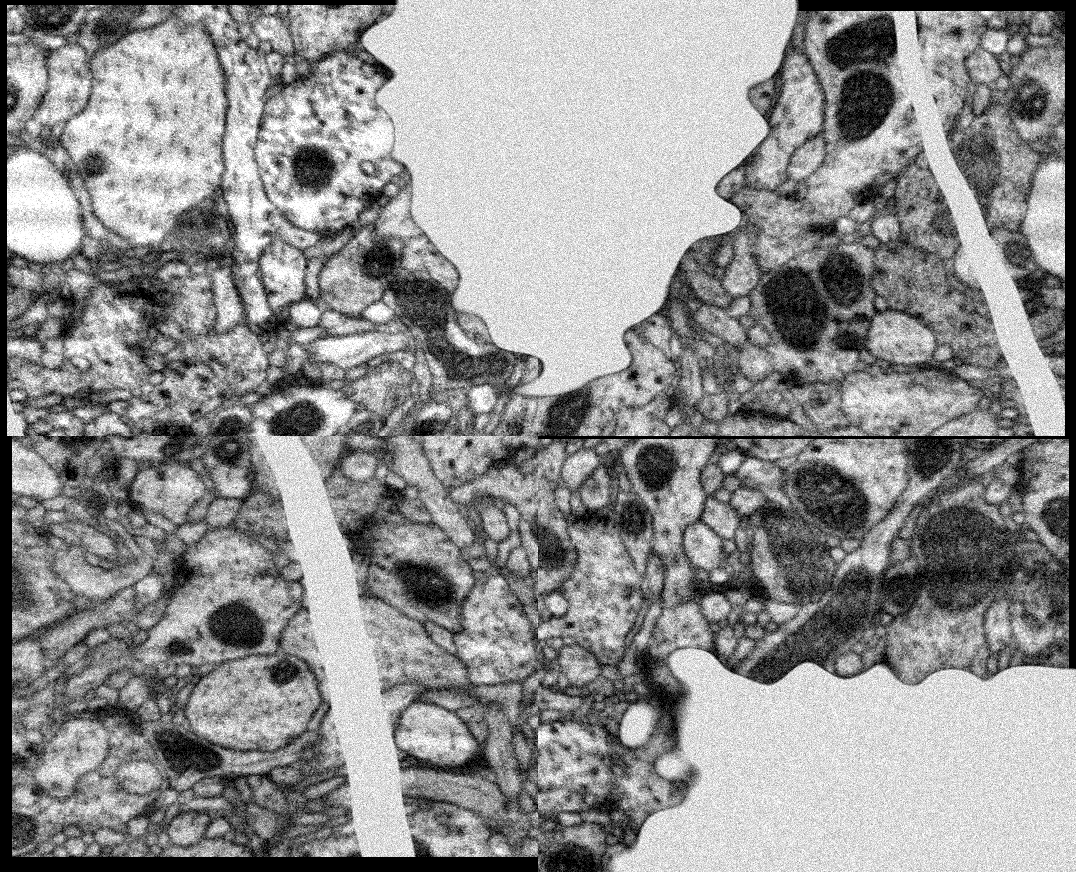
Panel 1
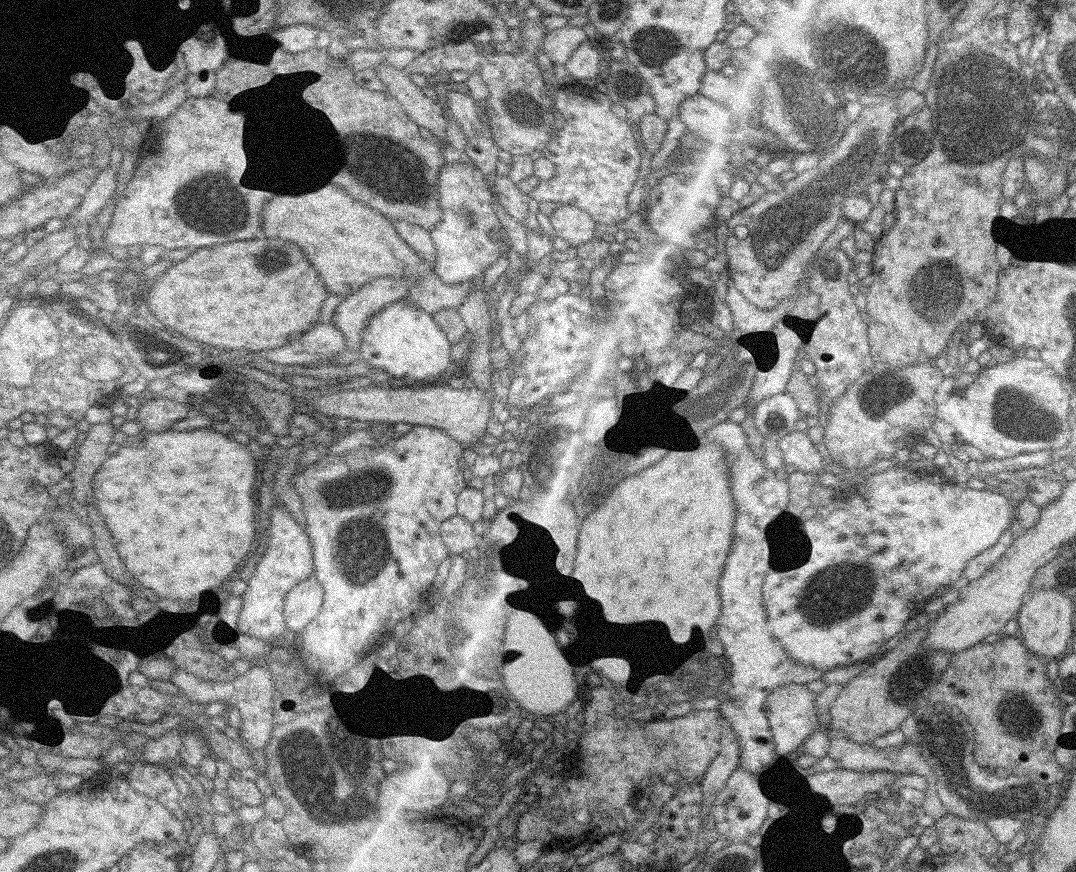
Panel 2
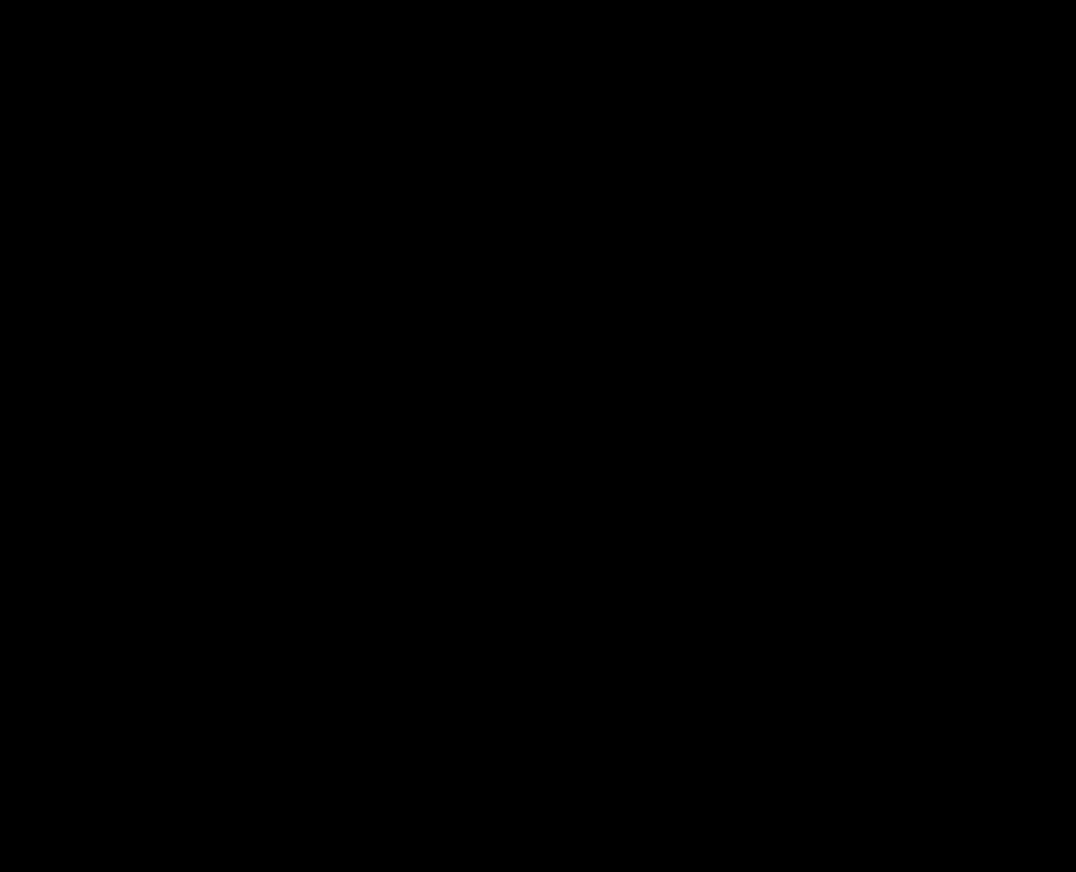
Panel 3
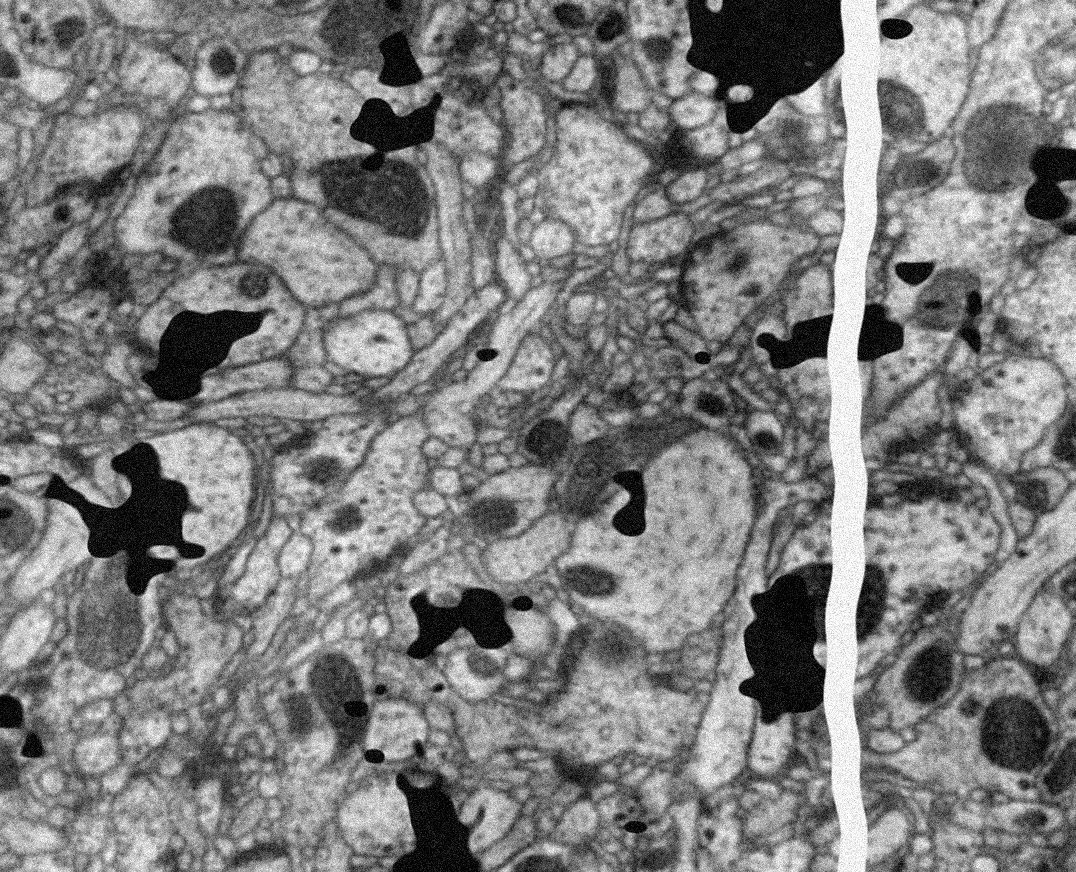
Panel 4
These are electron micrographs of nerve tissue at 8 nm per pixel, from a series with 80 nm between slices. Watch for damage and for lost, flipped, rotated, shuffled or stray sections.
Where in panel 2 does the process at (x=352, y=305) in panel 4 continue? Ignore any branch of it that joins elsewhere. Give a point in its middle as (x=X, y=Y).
(x=352, y=317)

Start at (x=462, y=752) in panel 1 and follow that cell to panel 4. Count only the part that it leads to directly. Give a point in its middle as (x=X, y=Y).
(x=371, y=344)

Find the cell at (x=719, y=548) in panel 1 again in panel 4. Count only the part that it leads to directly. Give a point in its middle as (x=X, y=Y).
(x=695, y=111)

